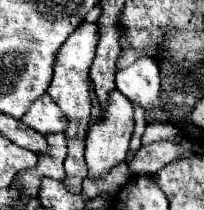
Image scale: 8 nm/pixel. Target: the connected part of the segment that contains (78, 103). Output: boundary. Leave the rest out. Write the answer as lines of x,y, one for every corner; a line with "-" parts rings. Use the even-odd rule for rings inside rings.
83,21
77,31
73,35
69,35
69,39
63,43
61,51
57,53
57,59
53,63
53,81
47,89
47,93
53,97
53,101
61,107
61,111
67,115
67,157
65,157
65,187
71,193
81,193
81,181
87,177
87,163
83,157
83,149
85,149
85,135
91,123
91,81
89,81
89,67
93,63
95,57
95,47
97,47
97,25
95,23
87,23

